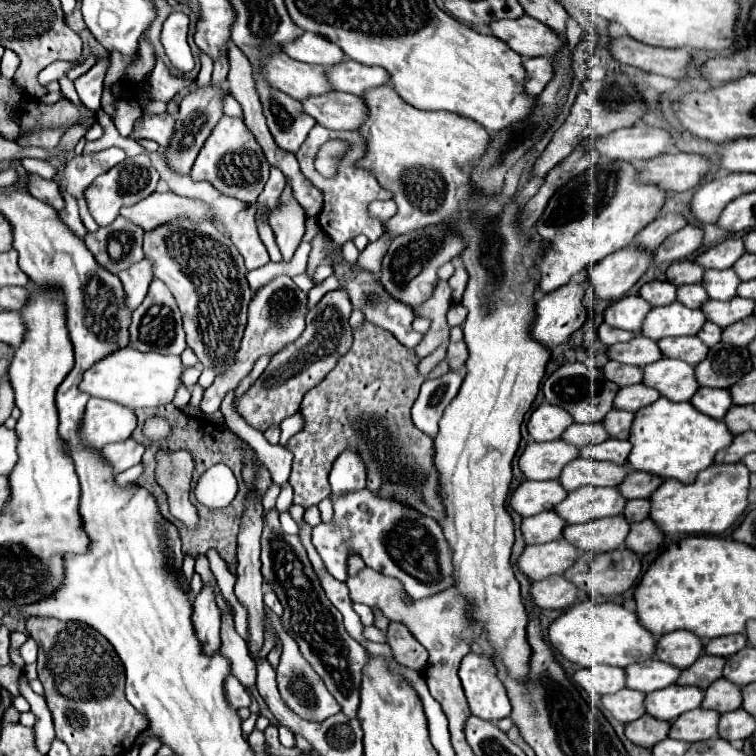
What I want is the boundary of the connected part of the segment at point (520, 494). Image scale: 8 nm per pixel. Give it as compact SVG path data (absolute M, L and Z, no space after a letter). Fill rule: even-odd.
M523 481L509 503L521 517L531 517L555 509L565 497L567 491L559 481Z

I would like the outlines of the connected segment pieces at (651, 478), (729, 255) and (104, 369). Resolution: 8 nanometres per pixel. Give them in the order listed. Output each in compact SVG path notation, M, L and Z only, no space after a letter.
M633 471L627 475L627 479L619 485L619 491L627 499L649 499L653 491L663 483L659 475L645 473L645 471Z
M729 237L715 247L703 251L695 261L705 269L729 269L745 253L745 245L739 237Z
M123 347L117 349L115 353L109 353L107 357L103 357L103 361L97 361L91 369L87 369L79 389L83 389L83 393L91 397L115 401L129 409L157 407L173 401L175 389L181 385L179 381L181 371L183 365L179 357L161 353L141 353L133 347Z

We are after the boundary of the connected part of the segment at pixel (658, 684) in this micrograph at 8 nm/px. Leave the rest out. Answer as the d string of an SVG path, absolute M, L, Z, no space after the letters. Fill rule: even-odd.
M653 657L643 663L629 665L625 669L625 673L627 673L627 687L629 689L651 693L651 691L673 685L679 679L681 669L675 669L673 665L667 665L667 663L659 661L657 657Z

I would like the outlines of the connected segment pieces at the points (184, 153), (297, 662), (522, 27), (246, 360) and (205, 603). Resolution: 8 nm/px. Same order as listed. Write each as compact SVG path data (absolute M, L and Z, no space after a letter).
M207 87L207 89L195 89L191 93L187 93L179 105L179 115L177 115L177 121L175 121L175 133L169 141L169 147L165 147L165 159L167 159L167 165L179 173L179 175L189 175L191 173L191 167L193 167L193 161L199 153L199 149L203 147L205 139L211 135L213 127L217 125L217 121L221 119L223 111L221 111L221 97L225 95L227 91L223 89L213 89L213 87Z
M267 609L267 621L271 625L271 629L275 629L275 633L279 633L281 645L283 645L283 655L281 655L281 663L275 669L277 673L277 685L279 685L279 693L283 697L283 701L289 705L291 711L295 711L301 719L307 721L323 721L335 713L339 713L339 703L333 701L333 695L325 689L321 677L311 669L311 665L301 657L297 643L291 639L291 635L283 629L283 625L279 623L279 617L275 613L271 613L271 609Z
M527 15L519 19L491 21L489 29L491 35L505 41L521 57L553 57L561 47L559 37L551 29Z
M279 275L271 279L259 293L255 293L251 305L249 305L249 323L239 347L239 353L235 355L235 365L227 369L227 373L219 373L213 381L211 387L205 389L203 401L201 401L201 411L203 413L213 413L219 409L225 393L229 389L235 389L239 381L253 369L253 363L265 355L265 353L277 353L291 341L295 341L303 329L305 329L305 315L307 315L307 295L293 283L289 275Z
M203 587L203 591L195 597L193 601L193 627L195 635L203 647L205 655L215 655L219 651L221 639L219 639L219 629L221 629L221 615L215 605L213 591L209 587Z

